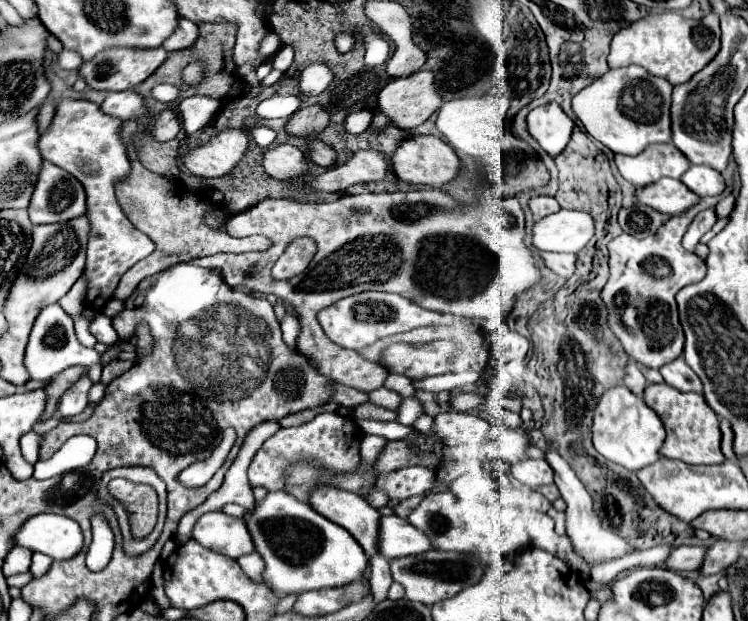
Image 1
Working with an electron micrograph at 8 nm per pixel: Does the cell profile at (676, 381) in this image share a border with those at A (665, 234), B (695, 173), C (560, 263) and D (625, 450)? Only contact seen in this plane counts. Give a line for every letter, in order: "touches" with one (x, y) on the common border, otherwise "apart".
A: touches (671, 362)
B: apart
C: apart
D: apart

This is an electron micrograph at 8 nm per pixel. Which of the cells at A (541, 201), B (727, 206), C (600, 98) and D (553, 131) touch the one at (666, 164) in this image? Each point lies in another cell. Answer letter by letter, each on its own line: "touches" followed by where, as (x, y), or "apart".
A: apart
B: apart
C: touches (642, 150)
D: apart

